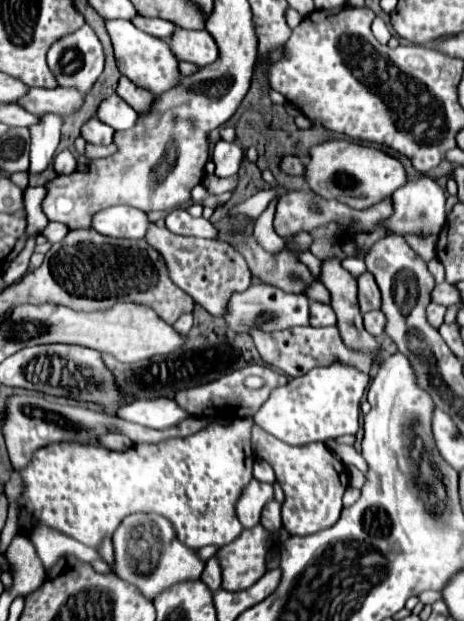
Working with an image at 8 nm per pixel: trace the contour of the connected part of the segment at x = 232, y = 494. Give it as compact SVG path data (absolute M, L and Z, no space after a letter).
M235 419L231 425L213 423L185 439L167 439L161 443L135 443L127 451L109 451L101 445L77 445L71 441L41 447L33 453L31 463L21 471L21 477L25 481L25 493L19 499L17 509L19 533L23 533L25 507L31 515L33 525L45 523L97 549L103 537L113 535L123 517L127 517L133 511L153 511L165 515L173 523L177 537L185 545L193 549L205 545L223 547L229 541L237 539L243 531L243 525L235 515L235 503L245 485L253 479L251 469L255 463L255 455L251 449L251 427L253 419Z

